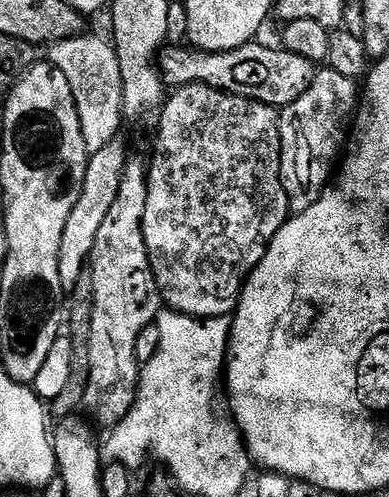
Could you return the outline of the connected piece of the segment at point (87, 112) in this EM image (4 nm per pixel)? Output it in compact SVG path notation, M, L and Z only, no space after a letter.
M83 35L67 41L55 41L48 49L49 64L54 65L72 83L72 95L80 115L80 127L84 131L84 143L90 153L100 151L109 141L119 136L118 128L124 122L122 111L122 76L118 52L109 40Z

